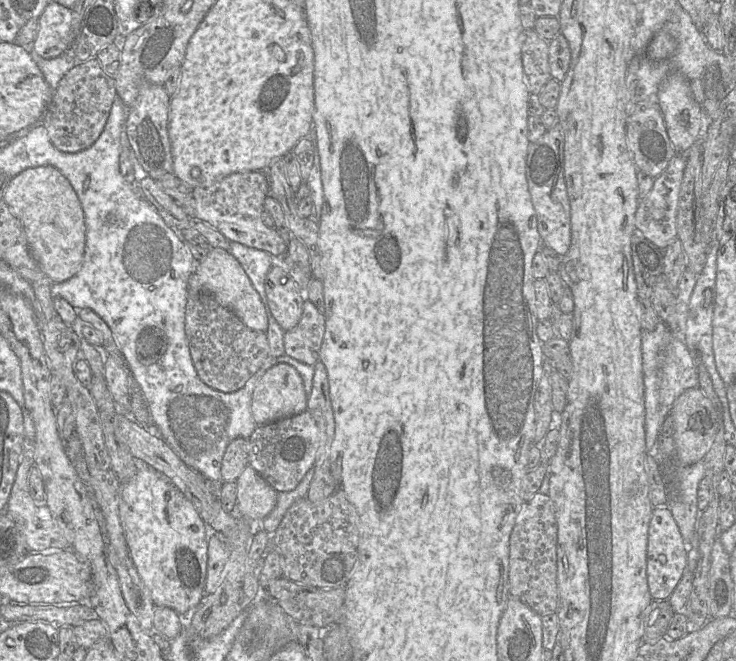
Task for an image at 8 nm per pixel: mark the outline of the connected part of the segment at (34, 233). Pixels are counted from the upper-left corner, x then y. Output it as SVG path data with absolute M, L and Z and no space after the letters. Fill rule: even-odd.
M54 166L27 168L10 180L3 200L20 220L29 250L50 282L72 278L84 258L86 223L81 202L68 179Z

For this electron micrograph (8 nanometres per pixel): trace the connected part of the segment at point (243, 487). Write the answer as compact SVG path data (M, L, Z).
M250 465L236 480L237 512L250 522L261 522L275 507L278 492Z

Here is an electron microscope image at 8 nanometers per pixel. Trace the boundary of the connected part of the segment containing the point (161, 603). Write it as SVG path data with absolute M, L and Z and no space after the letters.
M142 465L129 482L121 485L119 516L130 557L156 607L169 607L179 615L197 608L205 596L210 532L193 504L164 475Z

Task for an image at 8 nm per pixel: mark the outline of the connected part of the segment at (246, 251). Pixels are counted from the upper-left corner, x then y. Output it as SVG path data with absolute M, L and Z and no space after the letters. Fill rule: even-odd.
M230 241L229 253L241 264L249 277L253 287L259 294L264 305L265 313L271 313L265 293L265 278L269 270L275 265L275 258L266 251L245 246L238 242Z

